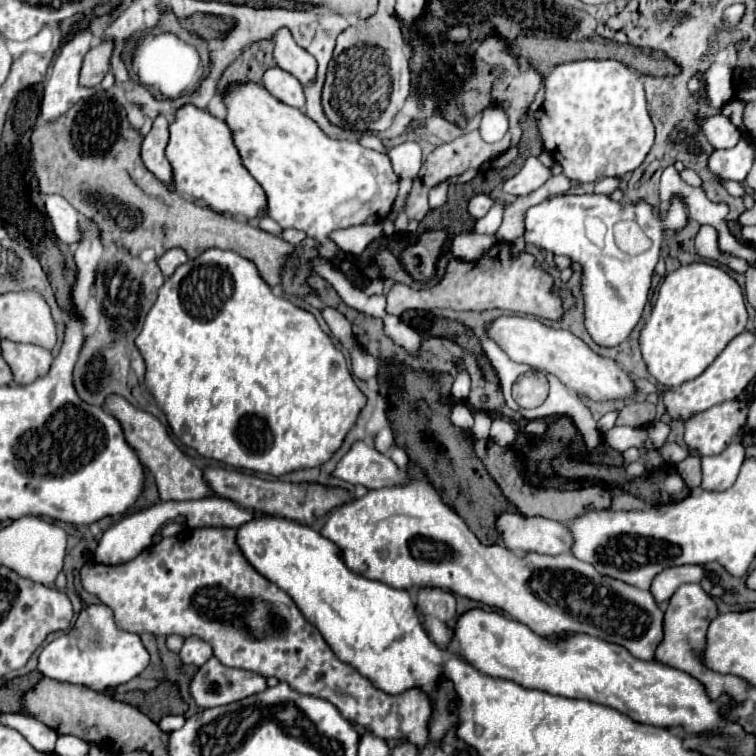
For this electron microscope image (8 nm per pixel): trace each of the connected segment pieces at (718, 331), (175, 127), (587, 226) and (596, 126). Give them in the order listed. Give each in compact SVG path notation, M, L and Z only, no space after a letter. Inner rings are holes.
M704 262L680 266L664 278L652 314L640 332L640 352L648 372L670 388L694 380L734 336L744 332L746 318L742 290L720 266Z
M188 104L176 112L174 122L170 124L170 142L166 156L174 170L176 192L204 202L210 210L218 214L244 216L248 222L256 220L268 210L268 198L262 186L250 176L238 148L232 140L232 130L226 122L214 118L212 114Z
M602 194L554 196L528 208L526 212L524 240L528 244L552 254L568 256L572 262L582 266L584 274L580 278L580 292L584 298L584 326L590 338L600 346L618 346L630 336L644 312L652 286L652 274L660 260L662 242L666 236L674 236L688 224L686 204L680 196L672 196L666 208L666 224L662 224L662 218L654 216L650 210L638 218L646 238L652 242L650 248L640 254L628 254L614 244L614 224L624 218L636 218L632 212L632 208L626 208L624 204Z
M580 60L556 64L542 78L530 112L534 114L544 150L552 154L552 158L562 166L562 174L572 182L586 184L606 176L628 174L644 162L650 146L654 144L654 126L646 110L644 86L638 78L638 72L616 60Z

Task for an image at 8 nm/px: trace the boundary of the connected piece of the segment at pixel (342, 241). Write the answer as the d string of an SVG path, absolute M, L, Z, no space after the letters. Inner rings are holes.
M382 222L374 224L374 226L352 226L350 230L336 230L332 232L328 238L346 254L354 254L360 256L364 252L364 248L382 236Z

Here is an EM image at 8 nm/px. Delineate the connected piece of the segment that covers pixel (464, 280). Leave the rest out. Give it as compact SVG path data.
M496 244L478 262L454 260L448 266L446 278L430 290L412 290L410 286L396 284L388 292L386 312L400 316L406 310L432 310L432 308L452 308L452 310L490 310L502 308L520 314L532 314L540 318L556 320L562 316L562 300L552 292L552 276L534 266L534 256L520 254L512 260L510 244Z

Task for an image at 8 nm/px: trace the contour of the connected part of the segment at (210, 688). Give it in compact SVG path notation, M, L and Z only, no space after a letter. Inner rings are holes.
M214 656L198 670L190 684L190 694L202 708L214 708L248 698L266 690L266 680L254 672L228 668Z

